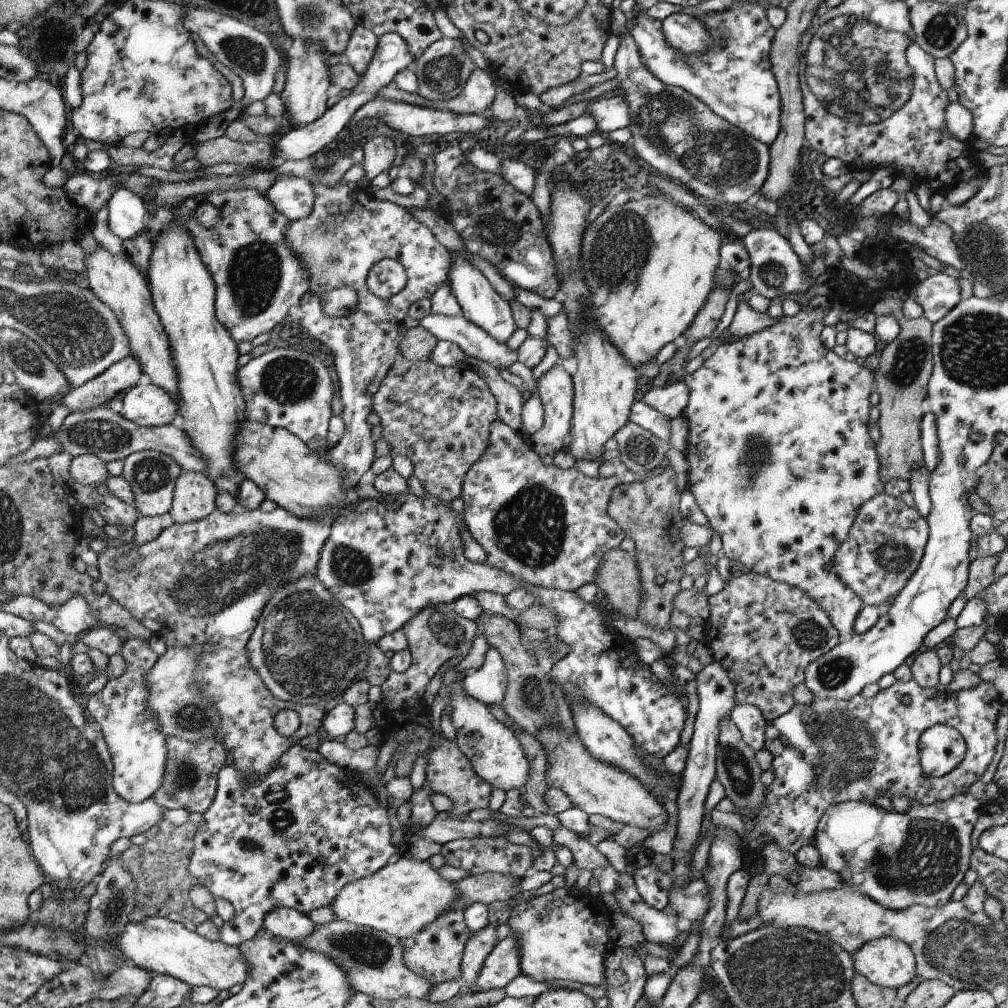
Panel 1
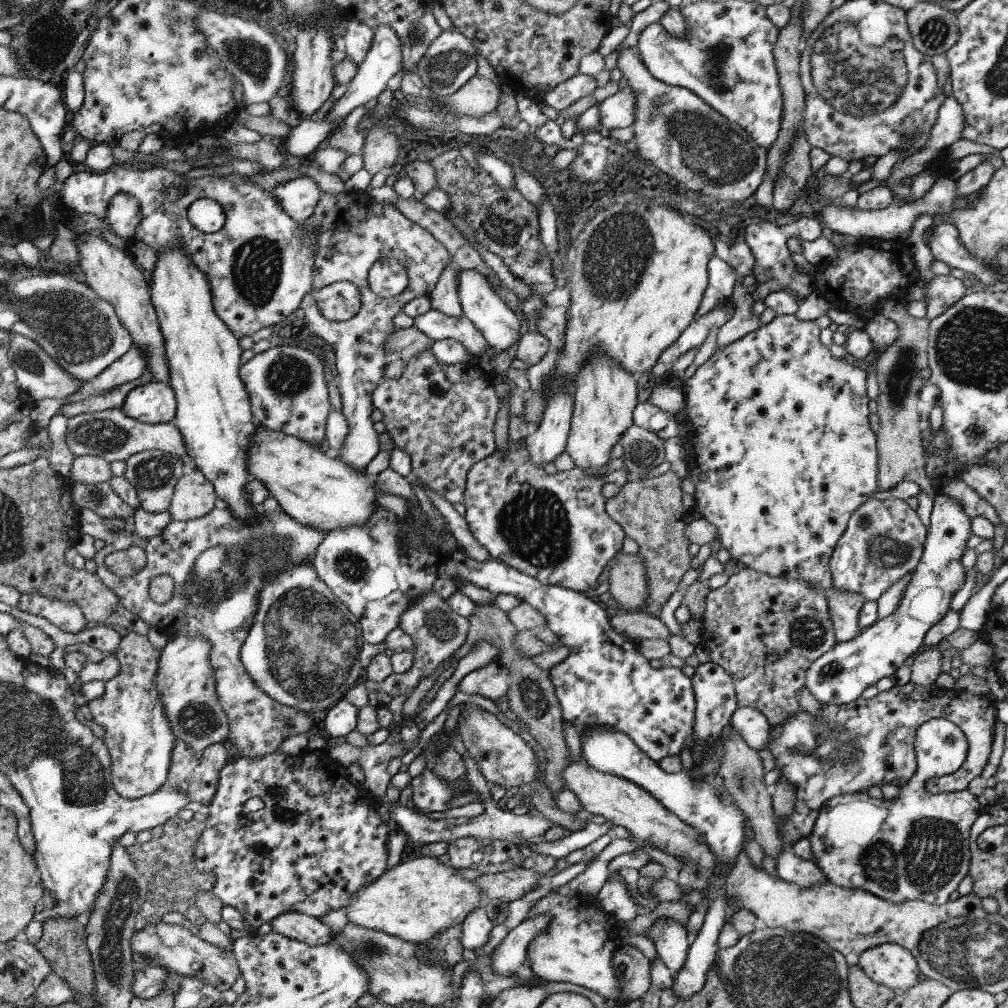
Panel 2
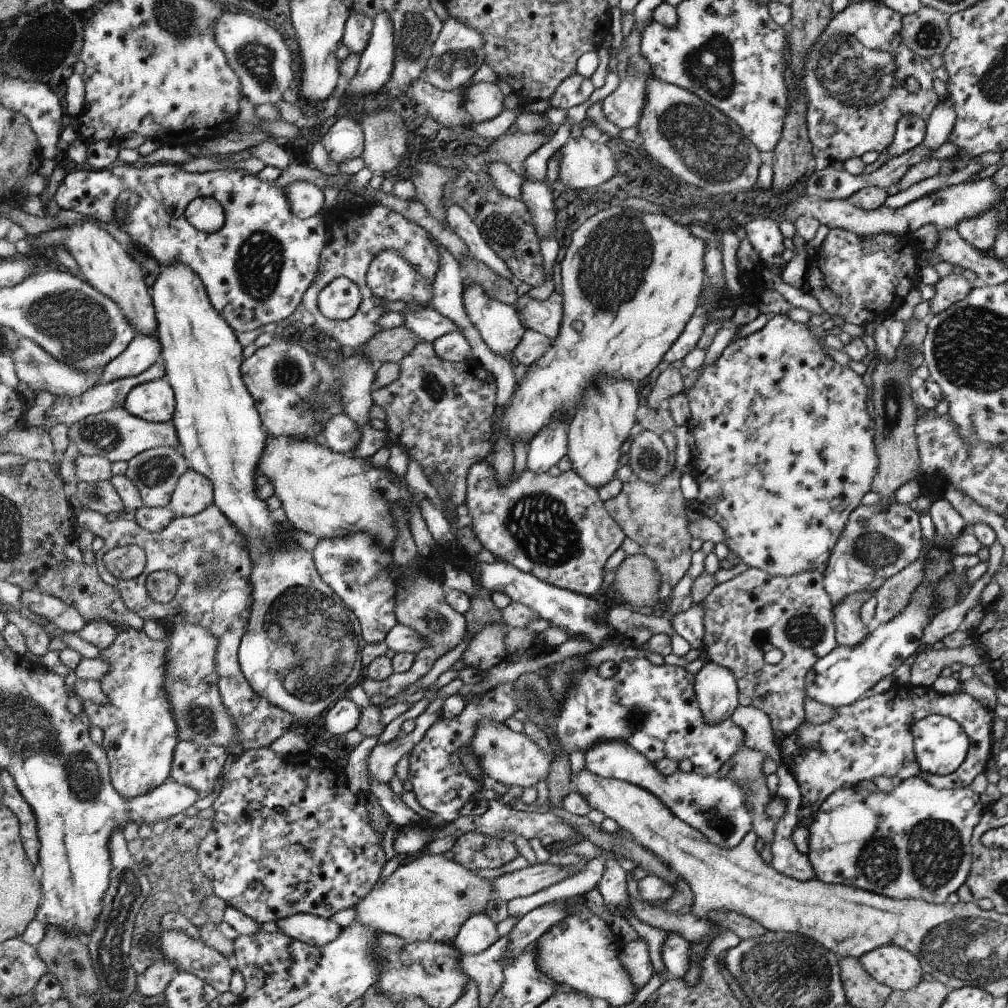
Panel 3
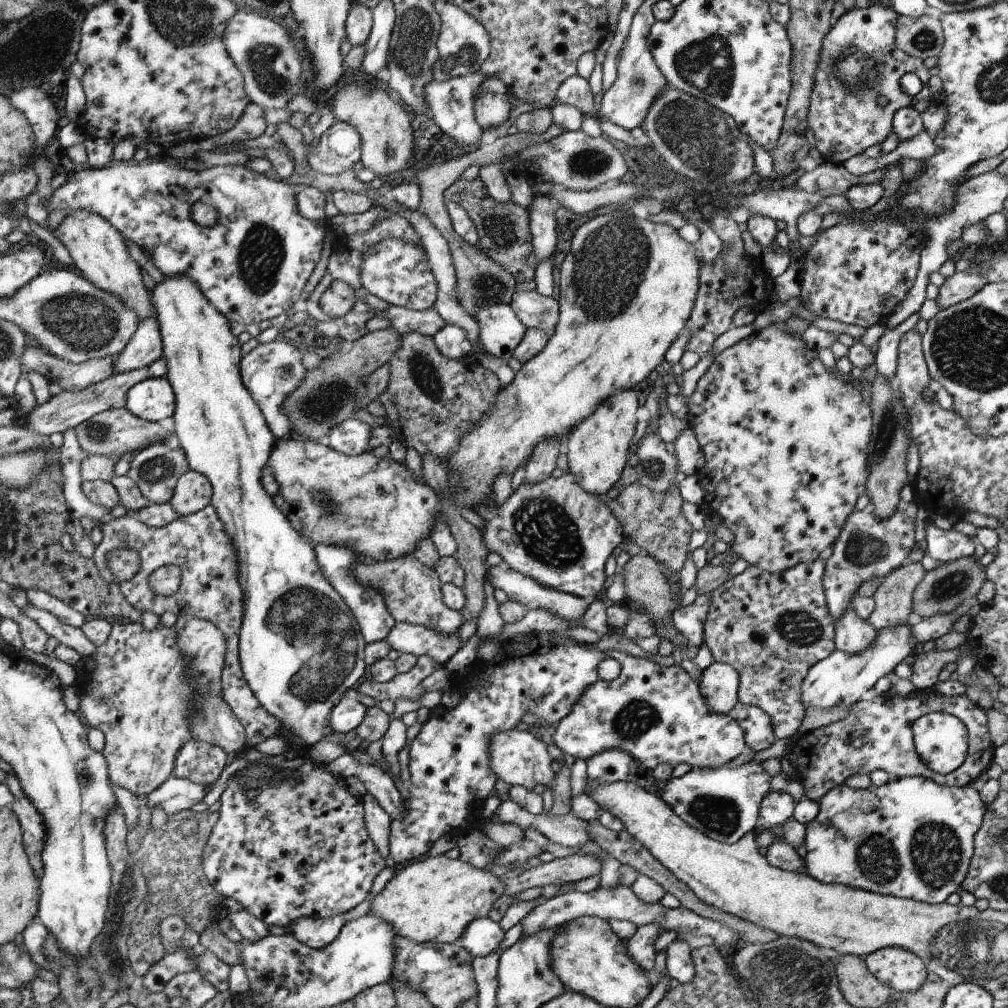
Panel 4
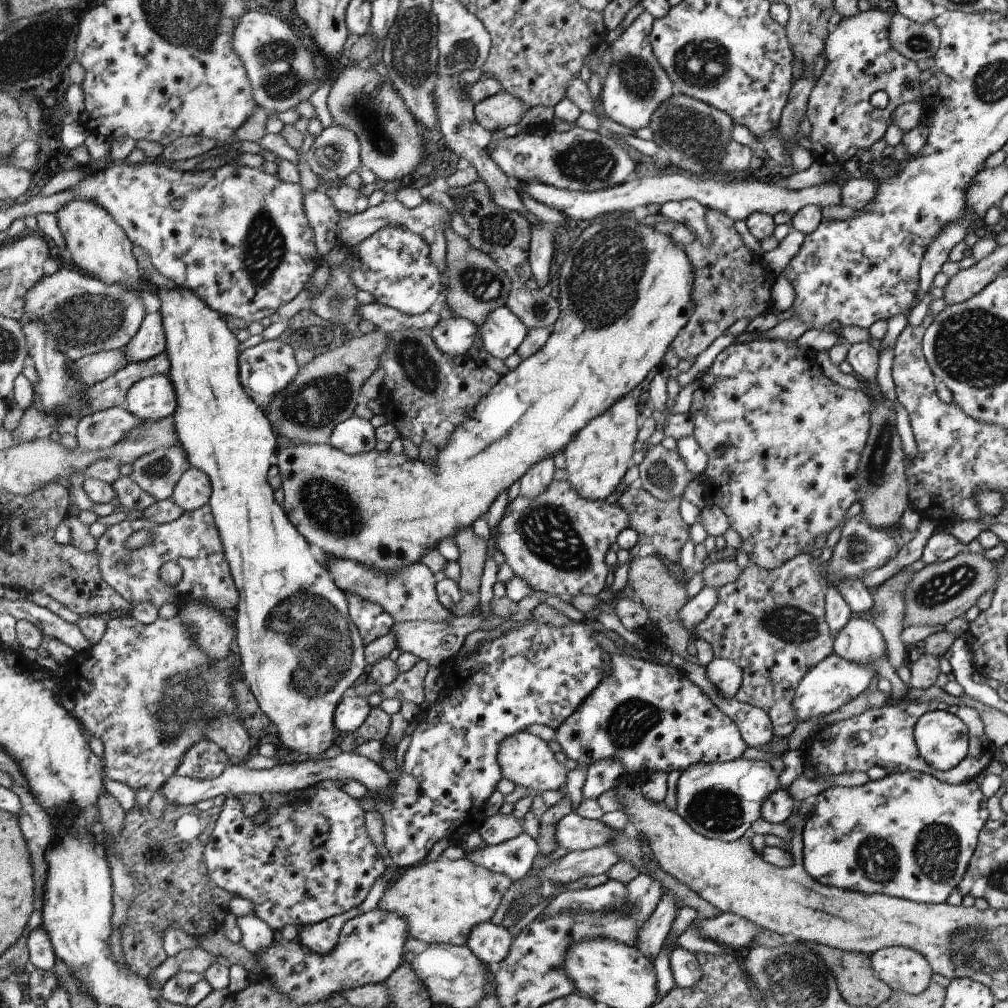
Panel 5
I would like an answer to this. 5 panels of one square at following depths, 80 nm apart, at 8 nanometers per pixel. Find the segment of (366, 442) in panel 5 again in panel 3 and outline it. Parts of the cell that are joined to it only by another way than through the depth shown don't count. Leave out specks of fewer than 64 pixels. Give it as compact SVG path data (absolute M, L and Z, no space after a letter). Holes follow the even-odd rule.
M344 412L333 414L323 426L321 441L335 453L350 454L360 438L357 424Z

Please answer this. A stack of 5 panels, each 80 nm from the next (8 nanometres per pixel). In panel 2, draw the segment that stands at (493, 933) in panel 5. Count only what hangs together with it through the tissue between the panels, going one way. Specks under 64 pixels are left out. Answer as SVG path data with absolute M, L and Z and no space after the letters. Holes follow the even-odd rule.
M479 906L466 915L462 926L462 944L468 955L486 944L491 930L494 928L493 922L488 918L486 909Z

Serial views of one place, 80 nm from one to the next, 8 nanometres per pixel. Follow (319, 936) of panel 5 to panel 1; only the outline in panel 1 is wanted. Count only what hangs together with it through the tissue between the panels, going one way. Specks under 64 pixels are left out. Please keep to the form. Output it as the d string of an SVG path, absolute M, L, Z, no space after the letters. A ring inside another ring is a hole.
M274 907L264 920L268 934L291 942L307 937L315 926L308 915L290 907Z

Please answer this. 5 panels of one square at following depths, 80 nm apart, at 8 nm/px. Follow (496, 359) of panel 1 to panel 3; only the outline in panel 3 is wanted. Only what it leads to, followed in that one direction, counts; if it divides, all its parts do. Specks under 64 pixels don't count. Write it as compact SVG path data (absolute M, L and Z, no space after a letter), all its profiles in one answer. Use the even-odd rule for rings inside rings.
M430 304L424 310L403 314L405 322L402 326L408 327L422 340L433 343L438 337L458 331L461 328L450 318L440 314Z

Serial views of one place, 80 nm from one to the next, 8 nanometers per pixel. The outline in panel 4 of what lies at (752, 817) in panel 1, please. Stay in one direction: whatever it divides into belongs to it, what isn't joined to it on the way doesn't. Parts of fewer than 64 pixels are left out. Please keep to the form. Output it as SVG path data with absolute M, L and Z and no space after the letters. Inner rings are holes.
M914 690L908 696L878 696L869 701L856 701L850 712L839 721L791 738L791 750L794 754L797 778L804 786L804 798L819 800L834 787L854 774L870 774L874 770L885 770L892 778L924 777L940 786L963 787L970 785L982 772L986 772L993 763L995 747L987 725L987 714L966 694L947 697L936 691ZM928 713L944 713L960 719L967 728L969 749L966 760L951 773L941 775L930 770L918 756L913 741L912 723Z

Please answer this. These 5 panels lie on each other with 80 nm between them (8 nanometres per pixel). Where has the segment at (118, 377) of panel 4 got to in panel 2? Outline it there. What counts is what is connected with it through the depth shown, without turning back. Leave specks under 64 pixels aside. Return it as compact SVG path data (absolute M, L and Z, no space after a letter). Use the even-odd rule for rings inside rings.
M150 369L144 370L144 374L138 380L120 385L113 388L109 393L97 397L90 397L89 399L78 401L77 403L70 403L64 405L58 413L62 413L67 419L70 417L82 414L93 413L103 410L122 408L128 393L137 386L148 384L153 380Z

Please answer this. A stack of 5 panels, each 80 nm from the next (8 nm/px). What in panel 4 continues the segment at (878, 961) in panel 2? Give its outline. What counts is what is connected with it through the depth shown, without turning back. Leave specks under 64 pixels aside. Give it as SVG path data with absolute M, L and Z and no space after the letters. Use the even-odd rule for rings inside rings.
M884 947L864 957L868 970L894 992L914 992L926 982L928 970L913 952Z

